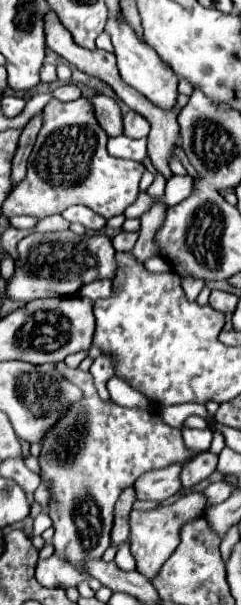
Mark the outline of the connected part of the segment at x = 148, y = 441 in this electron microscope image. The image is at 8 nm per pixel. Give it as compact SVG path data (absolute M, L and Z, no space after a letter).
M64 361L58 363L56 369L64 373L64 379L74 381L84 395L52 429L48 429L48 435L44 435L38 457L40 479L50 493L48 515L56 529L52 545L76 569L86 571L84 563L102 557L110 547L112 511L120 493L144 471L184 463L194 453L186 449L182 431L166 425L156 411L120 407L112 399L102 401L88 371L70 369Z

